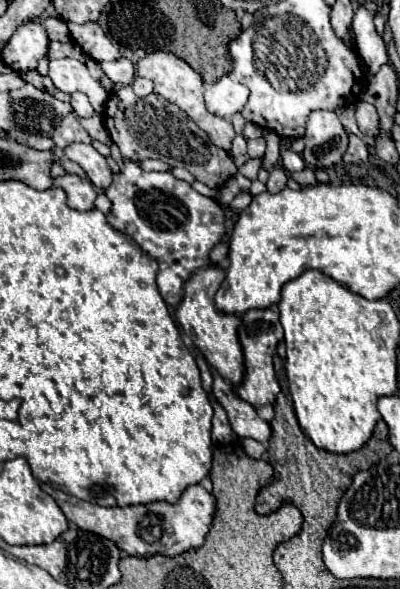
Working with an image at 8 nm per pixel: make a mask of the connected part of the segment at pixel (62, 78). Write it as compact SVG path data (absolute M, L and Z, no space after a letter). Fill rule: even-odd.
M60 58L50 60L48 76L56 84L56 88L64 92L84 92L90 102L94 104L94 110L103 113L103 108L109 98L109 93L88 74L88 68L74 60L74 58Z

